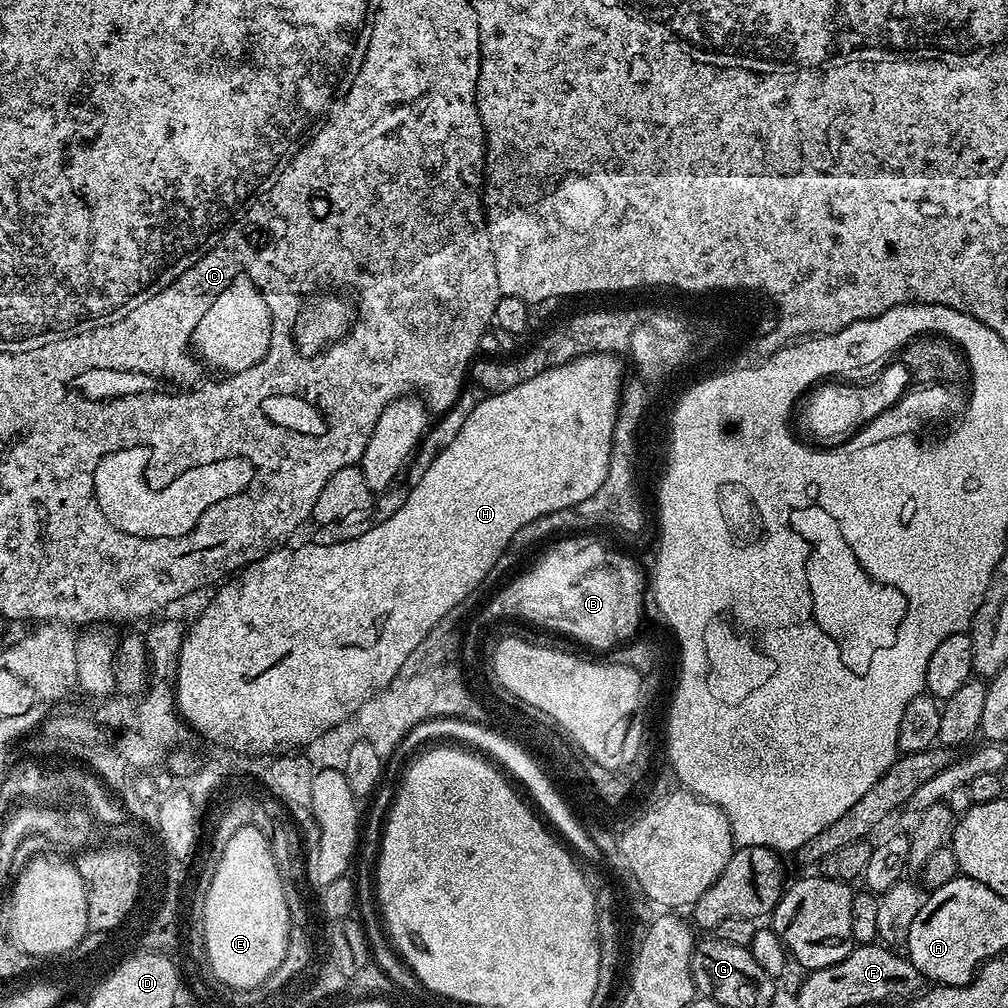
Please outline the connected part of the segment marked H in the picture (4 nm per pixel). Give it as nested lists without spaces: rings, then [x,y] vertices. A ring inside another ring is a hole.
[[[587,352],[582,356],[577,356],[575,360],[571,360],[567,364],[556,365],[552,369],[543,370],[542,374],[537,374],[534,378],[514,386],[514,390],[506,390],[486,397],[482,402],[478,402],[478,406],[474,406],[474,410],[470,412],[470,416],[466,418],[466,422],[462,424],[461,429],[454,434],[454,438],[449,445],[438,453],[430,466],[427,467],[426,472],[414,480],[413,488],[410,490],[408,488],[406,495],[403,497],[401,508],[390,515],[390,518],[382,520],[380,524],[367,530],[366,534],[362,534],[361,537],[356,537],[352,541],[338,542],[337,544],[328,544],[326,546],[314,545],[308,542],[305,543],[305,548],[296,549],[284,548],[288,546],[277,546],[265,554],[261,560],[256,560],[253,564],[246,565],[245,568],[239,569],[235,575],[228,578],[233,578],[233,580],[225,579],[223,581],[225,584],[217,590],[216,597],[201,610],[200,617],[192,625],[187,625],[184,641],[181,642],[181,652],[174,679],[174,704],[179,714],[187,714],[192,720],[192,724],[200,724],[203,732],[218,734],[222,739],[230,741],[235,748],[247,748],[248,750],[254,746],[256,748],[273,748],[275,744],[279,747],[286,747],[290,742],[306,740],[306,734],[310,734],[316,739],[324,731],[328,731],[340,724],[340,716],[347,714],[351,708],[356,708],[356,704],[360,704],[360,700],[364,700],[364,696],[368,696],[368,692],[372,692],[372,688],[380,688],[380,684],[384,684],[384,680],[388,680],[388,676],[392,676],[392,672],[396,672],[396,668],[400,668],[400,660],[404,660],[404,656],[408,656],[408,652],[412,652],[412,648],[416,648],[416,644],[420,642],[420,636],[424,636],[424,632],[428,632],[428,628],[432,628],[433,622],[440,620],[440,616],[444,616],[444,612],[448,608],[452,608],[452,604],[456,604],[456,600],[460,600],[460,596],[464,596],[464,592],[468,592],[468,588],[472,588],[472,584],[476,584],[476,580],[480,580],[480,576],[488,576],[488,564],[492,564],[492,560],[496,560],[497,554],[503,555],[509,551],[510,546],[508,546],[508,543],[512,539],[514,541],[517,539],[521,529],[533,525],[537,517],[543,518],[555,512],[579,509],[580,504],[586,502],[586,498],[594,495],[598,490],[598,486],[602,486],[602,482],[606,482],[606,474],[610,466],[610,454],[612,453],[612,435],[614,434],[614,426],[618,423],[617,416],[621,402],[621,388],[626,379],[626,372],[620,369],[620,360],[619,355],[611,352]]]

